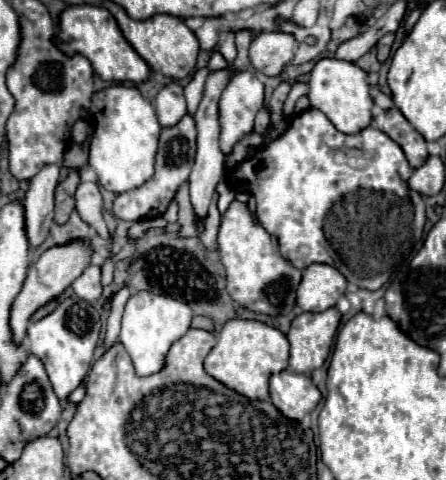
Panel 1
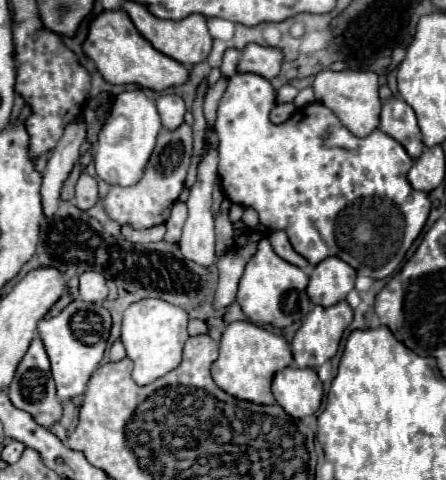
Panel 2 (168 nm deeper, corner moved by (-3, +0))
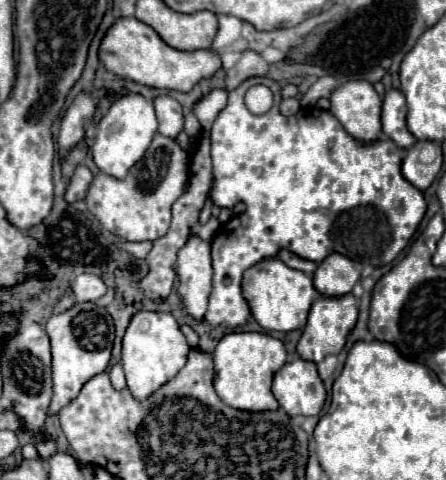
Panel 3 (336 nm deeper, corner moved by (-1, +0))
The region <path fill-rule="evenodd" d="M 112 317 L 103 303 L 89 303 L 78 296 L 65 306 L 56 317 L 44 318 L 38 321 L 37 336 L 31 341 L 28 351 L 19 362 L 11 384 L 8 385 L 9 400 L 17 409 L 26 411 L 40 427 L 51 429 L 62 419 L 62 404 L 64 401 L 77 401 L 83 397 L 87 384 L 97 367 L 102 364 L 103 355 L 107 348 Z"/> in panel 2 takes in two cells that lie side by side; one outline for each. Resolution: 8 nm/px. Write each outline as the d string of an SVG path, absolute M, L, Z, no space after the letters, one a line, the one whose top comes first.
M78 296L73 297L56 317L38 321L36 334L45 346L60 400L77 401L76 397L83 397L91 374L102 364L111 326L111 314L103 303L89 303Z
M38 335L31 341L28 351L19 362L16 373L11 384L8 385L9 400L17 409L26 411L33 416L33 420L40 427L51 429L62 419L62 404L56 393L56 386L50 371L50 362L45 351L43 341Z

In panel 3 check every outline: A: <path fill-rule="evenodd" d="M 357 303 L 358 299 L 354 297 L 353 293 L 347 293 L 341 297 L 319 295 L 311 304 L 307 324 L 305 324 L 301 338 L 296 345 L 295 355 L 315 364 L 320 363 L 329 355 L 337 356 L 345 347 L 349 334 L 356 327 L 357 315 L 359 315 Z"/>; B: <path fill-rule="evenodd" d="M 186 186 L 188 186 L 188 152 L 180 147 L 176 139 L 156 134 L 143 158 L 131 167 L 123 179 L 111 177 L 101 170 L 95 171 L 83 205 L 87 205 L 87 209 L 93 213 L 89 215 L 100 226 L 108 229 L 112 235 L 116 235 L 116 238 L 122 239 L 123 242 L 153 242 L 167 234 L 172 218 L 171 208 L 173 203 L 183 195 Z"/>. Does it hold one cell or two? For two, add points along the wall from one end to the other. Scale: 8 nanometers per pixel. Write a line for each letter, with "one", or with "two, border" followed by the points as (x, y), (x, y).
A: one
B: one

